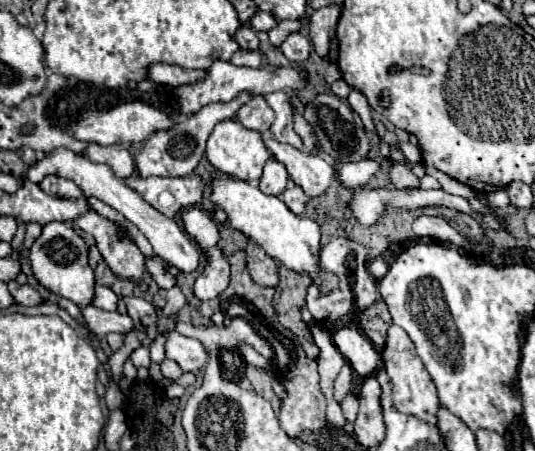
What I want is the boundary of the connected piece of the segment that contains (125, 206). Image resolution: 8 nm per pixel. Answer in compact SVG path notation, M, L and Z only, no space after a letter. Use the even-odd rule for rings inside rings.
M54 148L52 152L44 154L42 160L36 160L32 166L28 166L28 172L26 172L26 178L32 180L32 182L40 182L44 176L50 176L50 174L56 174L56 176L62 176L62 178L68 178L72 182L76 182L82 192L86 196L96 196L100 198L102 202L106 202L108 206L112 206L114 210L118 210L126 220L130 220L134 226L138 226L138 230L148 238L148 242L152 244L154 252L164 258L168 264L176 266L178 270L182 272L192 272L198 268L198 258L200 258L200 250L196 248L194 240L182 230L182 226L178 222L174 222L172 218L160 214L154 206L150 206L136 190L132 190L130 186L126 186L126 182L122 178L118 178L112 168L108 164L96 164L96 162L90 162L84 154L76 154L68 148Z

